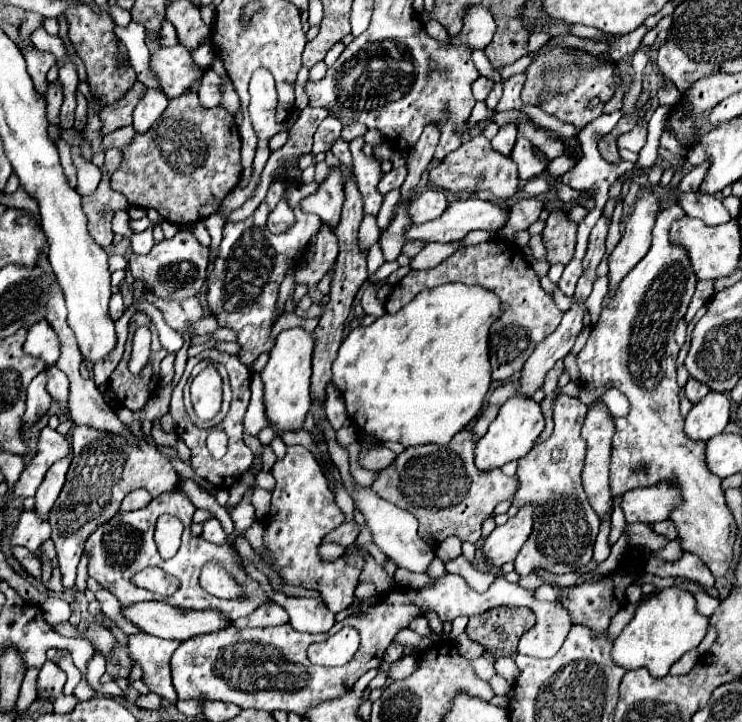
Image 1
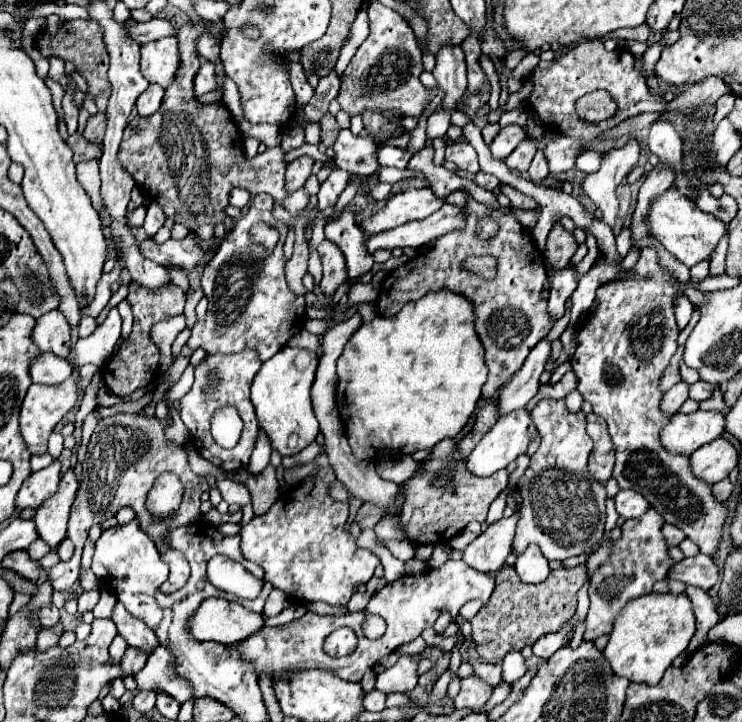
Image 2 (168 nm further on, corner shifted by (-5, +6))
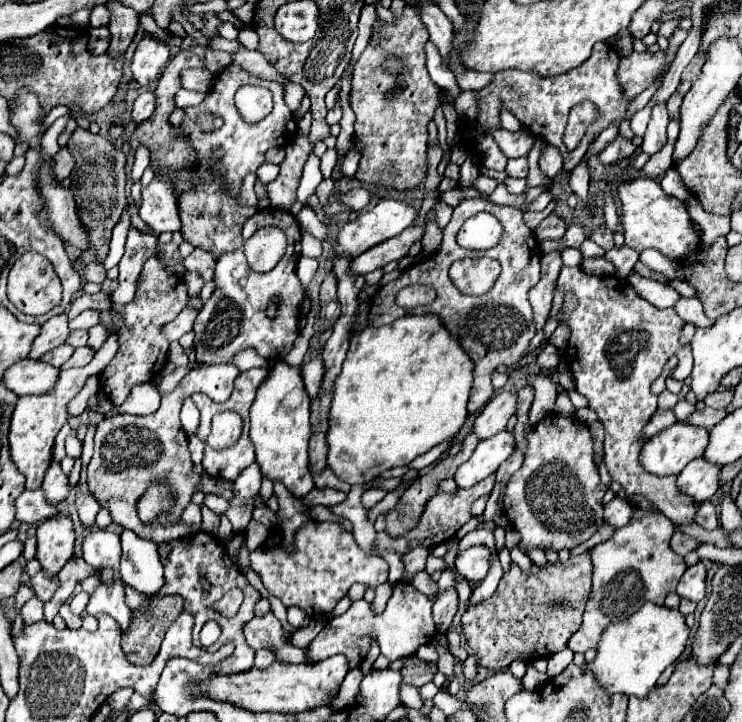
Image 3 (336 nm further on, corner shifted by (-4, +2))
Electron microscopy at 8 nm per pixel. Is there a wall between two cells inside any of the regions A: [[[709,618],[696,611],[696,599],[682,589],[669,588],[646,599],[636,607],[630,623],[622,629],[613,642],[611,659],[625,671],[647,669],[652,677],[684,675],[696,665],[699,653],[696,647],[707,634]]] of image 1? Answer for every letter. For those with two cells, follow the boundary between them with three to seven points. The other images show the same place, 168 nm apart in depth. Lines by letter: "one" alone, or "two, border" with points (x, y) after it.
A: two, border (695, 650), (688, 650), (680, 656), (669, 668), (669, 673)

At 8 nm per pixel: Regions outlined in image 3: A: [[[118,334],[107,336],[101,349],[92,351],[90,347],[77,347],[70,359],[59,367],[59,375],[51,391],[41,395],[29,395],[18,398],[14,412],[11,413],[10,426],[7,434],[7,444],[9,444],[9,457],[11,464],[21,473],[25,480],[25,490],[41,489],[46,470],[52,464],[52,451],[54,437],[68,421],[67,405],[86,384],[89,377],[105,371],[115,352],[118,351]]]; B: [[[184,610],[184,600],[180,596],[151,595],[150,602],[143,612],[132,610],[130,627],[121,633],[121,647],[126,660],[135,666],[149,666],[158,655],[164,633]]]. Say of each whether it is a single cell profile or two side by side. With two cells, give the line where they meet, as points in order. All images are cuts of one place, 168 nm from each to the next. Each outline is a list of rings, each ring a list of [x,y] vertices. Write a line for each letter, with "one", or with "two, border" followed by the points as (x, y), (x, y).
A: two, border (95, 352), (83, 366), (71, 367), (60, 371)
B: one

